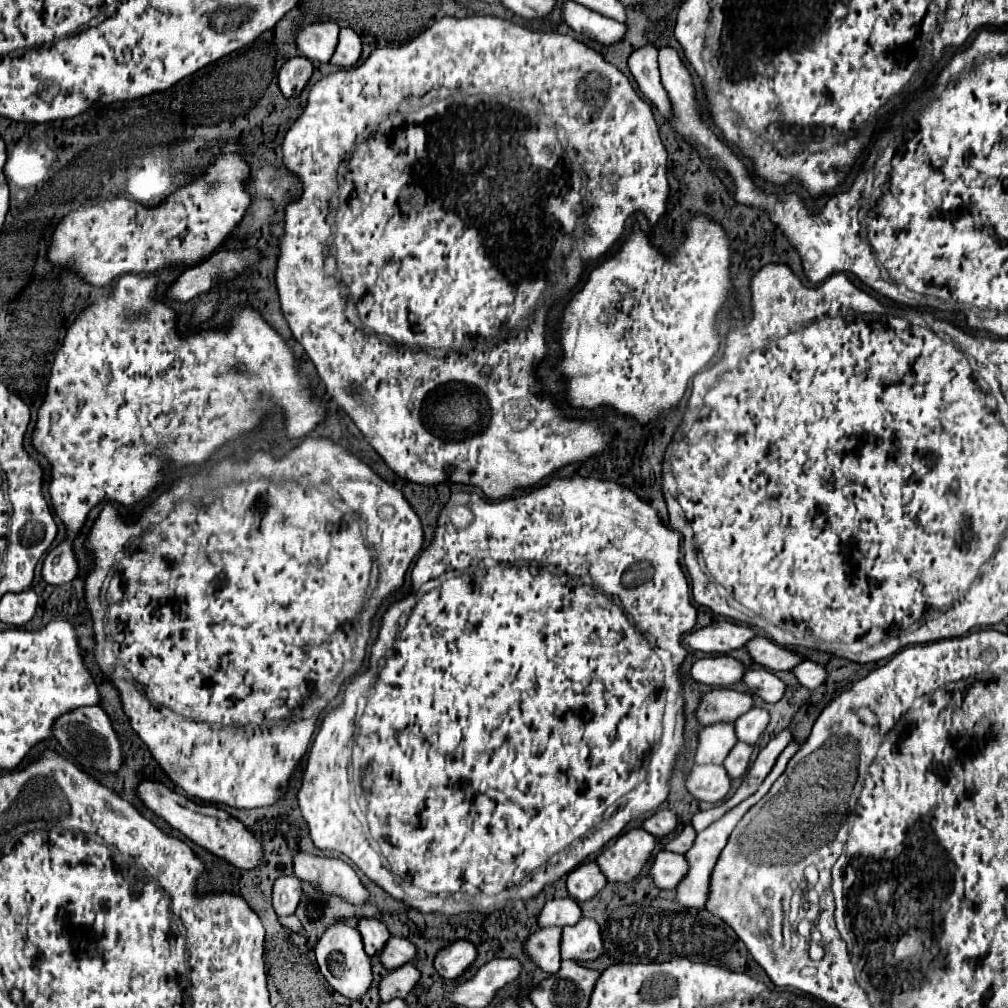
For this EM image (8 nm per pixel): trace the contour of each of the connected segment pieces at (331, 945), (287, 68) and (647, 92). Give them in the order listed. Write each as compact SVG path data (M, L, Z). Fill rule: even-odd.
M334 921L324 929L322 937L316 943L316 961L330 987L350 999L360 999L372 983L372 963L362 947L362 937L356 929L342 921Z
M302 55L288 59L278 71L278 85L284 97L292 97L294 93L300 93L312 75L312 69L314 69L312 61Z
M638 47L628 57L628 69L634 75L638 89L644 93L644 97L658 107L662 117L670 115L670 101L668 95L660 83L658 73L658 49L656 47Z

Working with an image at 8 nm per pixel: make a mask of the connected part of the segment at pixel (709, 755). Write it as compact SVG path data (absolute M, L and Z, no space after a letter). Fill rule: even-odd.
M714 723L700 727L698 731L698 747L694 755L694 763L698 765L722 765L730 749L736 745L736 735L732 723Z

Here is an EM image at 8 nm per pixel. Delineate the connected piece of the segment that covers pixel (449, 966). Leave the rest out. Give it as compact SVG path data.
M456 939L438 951L434 959L436 971L446 979L456 979L464 973L464 969L476 959L476 947L470 941Z

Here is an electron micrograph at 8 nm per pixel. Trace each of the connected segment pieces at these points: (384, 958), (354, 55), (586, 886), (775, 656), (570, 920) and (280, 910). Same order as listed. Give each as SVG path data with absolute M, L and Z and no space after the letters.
M390 937L386 941L386 947L382 947L382 951L378 951L378 959L386 969L396 969L404 963L408 963L412 957L416 955L414 945L408 939L402 937Z
M342 27L340 37L338 37L338 47L336 47L330 63L338 65L338 67L356 65L356 61L360 59L360 53L362 53L362 41L360 41L358 33L352 31L350 27Z
M582 863L574 871L568 873L566 879L566 889L570 897L576 901L586 901L594 897L602 887L606 885L606 877L598 869L596 863Z
M754 637L744 647L754 663L772 669L772 671L790 671L794 665L802 661L802 657L794 655L792 651L776 645L774 641L766 637Z
M550 899L538 913L538 927L548 927L548 925L574 925L580 919L580 907L574 899Z
M290 875L290 877L278 877L272 887L272 903L274 911L278 915L290 915L296 911L296 905L300 903L300 881Z

